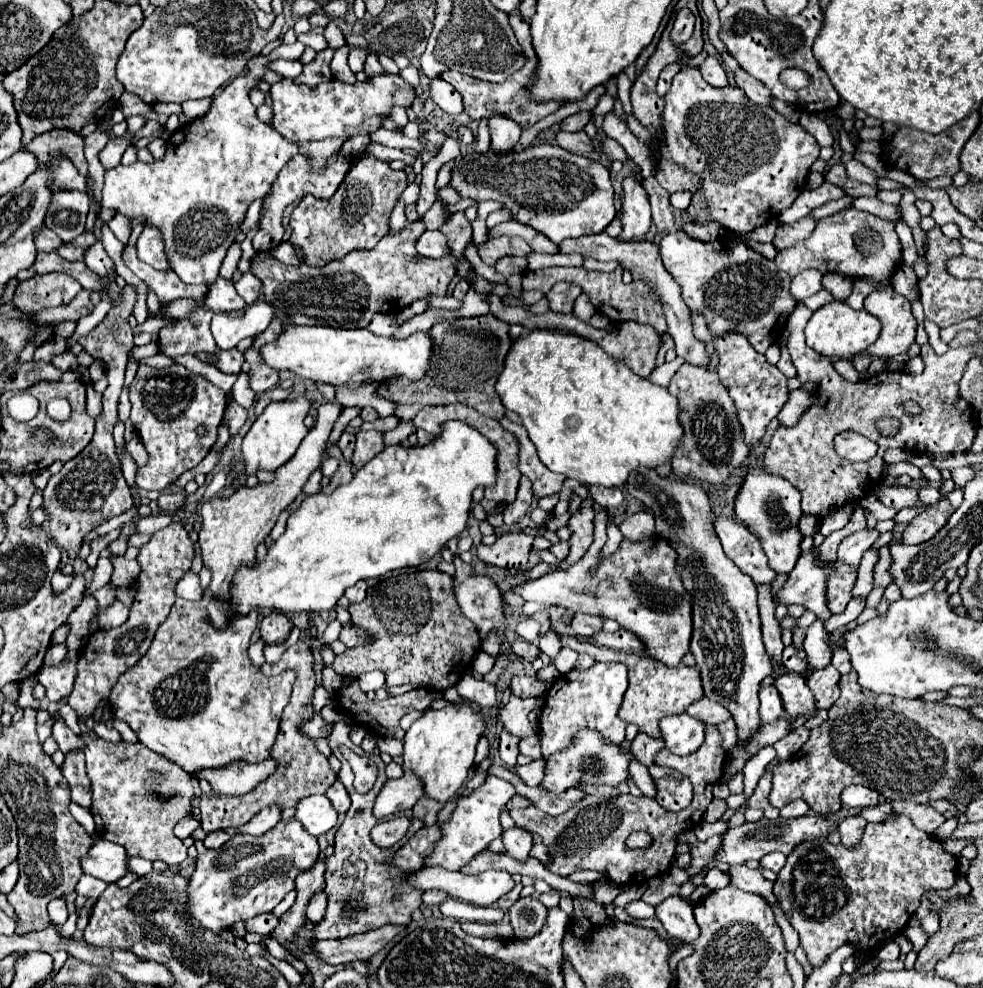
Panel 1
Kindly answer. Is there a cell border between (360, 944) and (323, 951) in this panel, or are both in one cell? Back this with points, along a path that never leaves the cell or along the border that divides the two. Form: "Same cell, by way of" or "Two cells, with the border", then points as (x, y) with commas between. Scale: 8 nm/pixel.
Same cell, by way of (341, 948)

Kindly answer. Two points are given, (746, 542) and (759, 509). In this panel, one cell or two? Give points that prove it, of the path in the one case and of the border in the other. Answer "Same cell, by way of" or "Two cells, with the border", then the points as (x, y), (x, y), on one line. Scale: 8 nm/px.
Two cells, with the border (743, 524), (756, 537), (760, 538), (762, 549), (768, 558), (768, 565), (777, 574)

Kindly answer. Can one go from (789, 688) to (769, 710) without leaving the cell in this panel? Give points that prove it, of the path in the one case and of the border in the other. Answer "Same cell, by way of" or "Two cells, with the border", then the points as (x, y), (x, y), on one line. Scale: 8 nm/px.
Two cells, with the border (773, 684), (776, 686), (776, 689), (778, 689), (780, 695), (782, 696), (784, 702), (784, 709), (786, 709), (787, 711), (787, 718)

